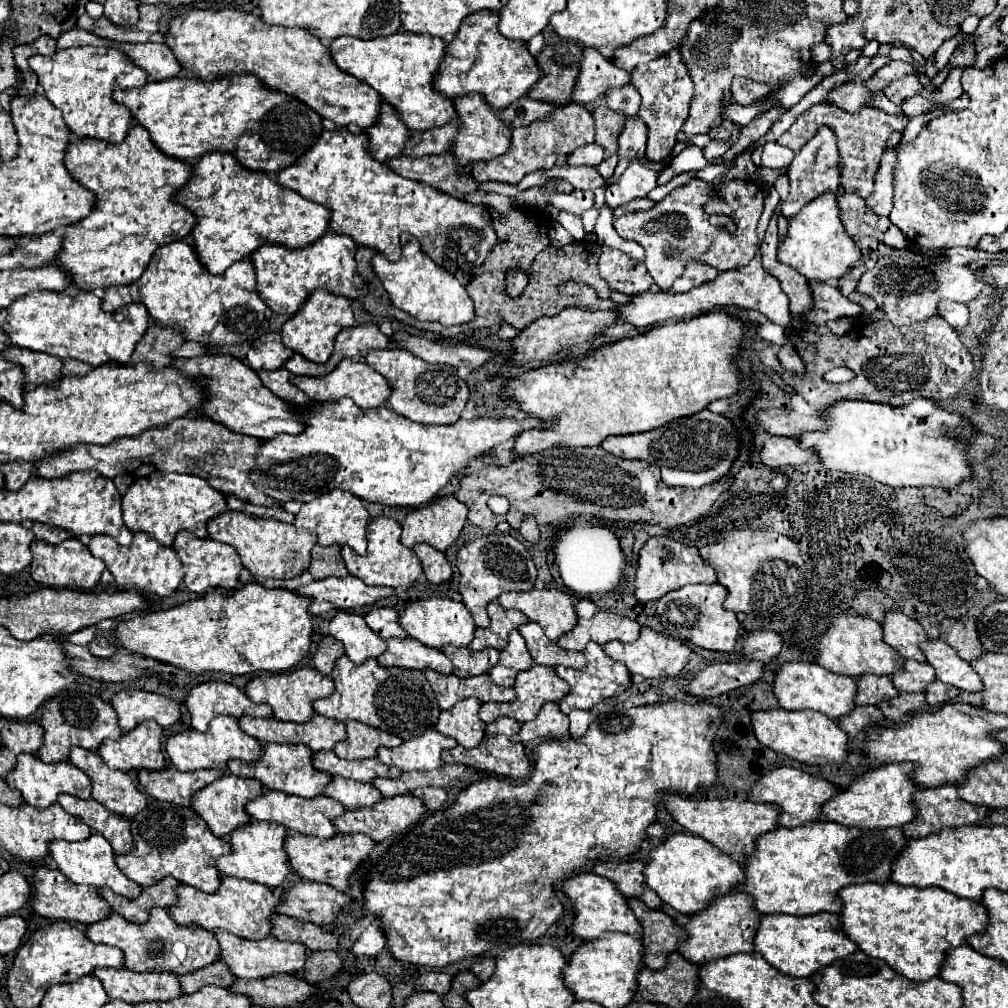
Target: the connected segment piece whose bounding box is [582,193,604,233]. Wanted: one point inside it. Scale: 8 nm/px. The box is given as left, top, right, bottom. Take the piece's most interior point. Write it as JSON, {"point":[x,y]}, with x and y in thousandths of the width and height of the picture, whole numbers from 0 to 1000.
{"point":[584,217]}

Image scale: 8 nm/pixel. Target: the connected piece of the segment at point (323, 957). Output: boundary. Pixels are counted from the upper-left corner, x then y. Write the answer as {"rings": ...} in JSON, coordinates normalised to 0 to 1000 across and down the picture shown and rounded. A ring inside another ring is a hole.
{"rings":[[[315,943],[315,945],[306,947],[304,959],[300,961],[300,965],[296,963],[294,967],[308,975],[315,975],[315,973],[327,971],[329,967],[333,967],[339,961],[341,961],[339,951],[331,943]]]}

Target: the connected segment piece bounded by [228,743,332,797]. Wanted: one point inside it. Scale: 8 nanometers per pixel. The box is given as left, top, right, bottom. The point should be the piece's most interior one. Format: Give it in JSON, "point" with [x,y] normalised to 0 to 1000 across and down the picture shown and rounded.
{"point":[286,762]}

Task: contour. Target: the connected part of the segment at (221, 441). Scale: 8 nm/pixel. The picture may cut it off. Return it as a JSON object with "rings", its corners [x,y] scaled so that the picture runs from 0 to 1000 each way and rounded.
{"rings":[[[179,414],[173,416],[167,424],[159,424],[159,428],[143,428],[143,432],[137,432],[135,436],[115,436],[111,443],[75,443],[75,447],[56,451],[56,455],[48,455],[48,459],[36,459],[36,465],[38,471],[44,475],[65,473],[73,467],[85,467],[85,465],[93,465],[99,471],[113,475],[115,471],[133,469],[139,463],[139,459],[149,459],[155,463],[155,467],[161,469],[173,467],[173,469],[198,471],[206,475],[206,479],[214,487],[222,491],[232,491],[250,501],[278,503],[274,495],[262,491],[248,477],[248,471],[254,463],[254,449],[258,447],[260,439],[262,439],[260,436],[232,430],[224,422],[214,420],[206,414],[194,414],[194,416]]]}

